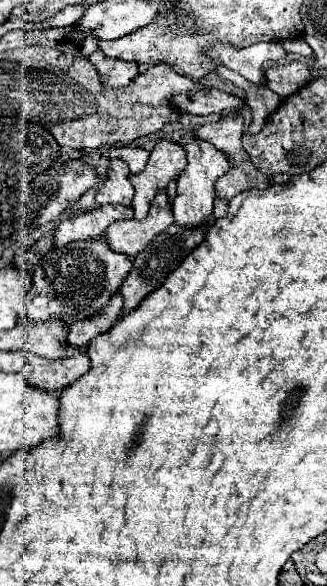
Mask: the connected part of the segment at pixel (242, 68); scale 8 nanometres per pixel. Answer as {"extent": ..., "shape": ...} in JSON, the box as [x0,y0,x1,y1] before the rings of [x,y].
{"extent":[203,42,285,84],"shape":[[[217,42],[203,54],[227,66],[229,70],[239,72],[249,82],[263,84],[263,64],[269,60],[281,60],[285,50],[277,42],[259,42],[241,50],[233,48],[229,42]]]}

